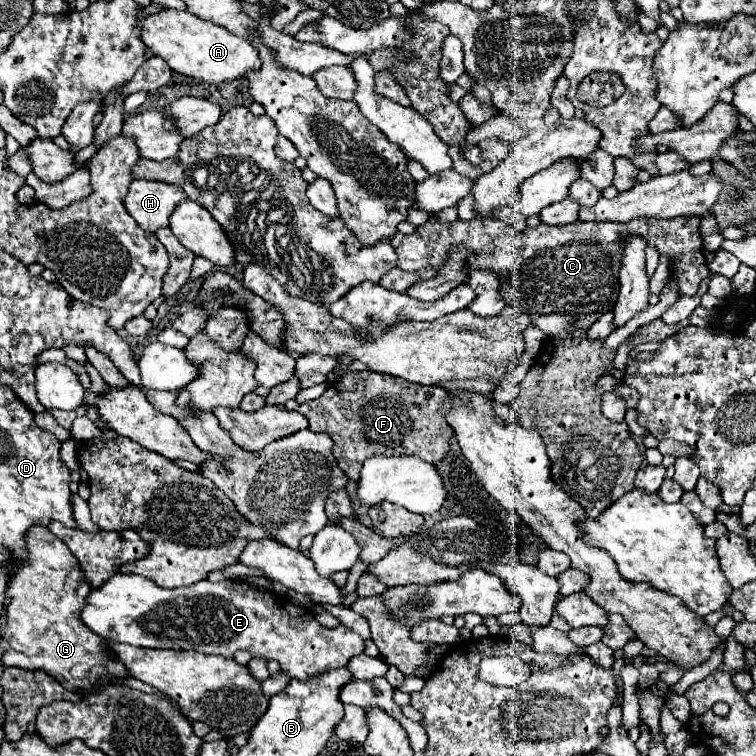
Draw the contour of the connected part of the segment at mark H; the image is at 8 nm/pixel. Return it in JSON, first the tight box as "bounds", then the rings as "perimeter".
{"bounds":[123,180,185,232],"perimeter":[[[133,180],[123,204],[145,232],[157,232],[157,228],[169,226],[173,208],[185,198],[185,192],[181,192],[181,188],[175,184],[157,180]]]}

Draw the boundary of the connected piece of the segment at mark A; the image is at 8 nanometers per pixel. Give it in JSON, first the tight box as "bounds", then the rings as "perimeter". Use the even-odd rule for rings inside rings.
{"bounds":[137,8,261,84],"perimeter":[[[163,8],[157,14],[137,12],[137,30],[141,30],[141,42],[147,44],[147,48],[155,56],[163,58],[171,70],[191,78],[205,80],[209,84],[219,84],[239,78],[247,70],[255,70],[261,66],[259,50],[255,46],[227,32],[219,24],[193,16],[187,10]]]}

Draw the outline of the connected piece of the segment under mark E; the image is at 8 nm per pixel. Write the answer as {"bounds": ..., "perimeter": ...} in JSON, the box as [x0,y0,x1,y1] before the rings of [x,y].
{"bounds":[79,572,363,680],"perimeter":[[[117,572],[103,586],[93,588],[87,594],[85,606],[79,616],[89,630],[111,642],[125,642],[143,648],[195,650],[201,654],[219,654],[227,658],[233,658],[237,650],[247,650],[253,658],[265,658],[267,662],[277,660],[281,664],[281,670],[297,680],[309,680],[313,676],[319,676],[321,672],[343,668],[355,654],[363,652],[363,638],[347,626],[339,624],[333,630],[323,628],[309,610],[295,606],[291,604],[291,600],[277,594],[259,590],[253,592],[243,580],[201,580],[193,586],[165,590],[149,578]]]}

